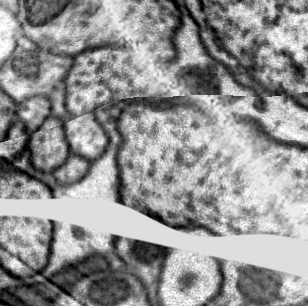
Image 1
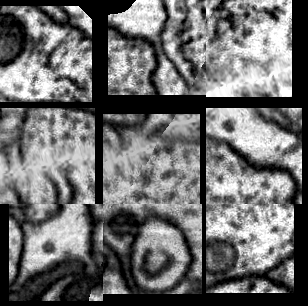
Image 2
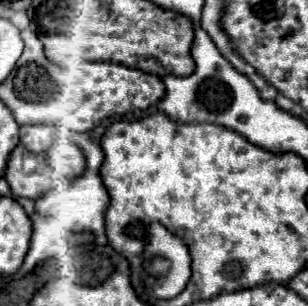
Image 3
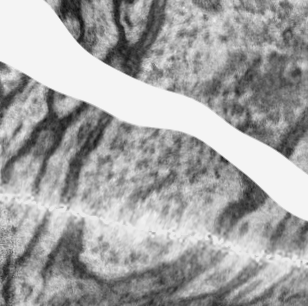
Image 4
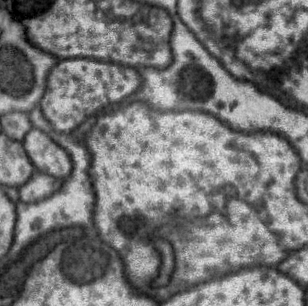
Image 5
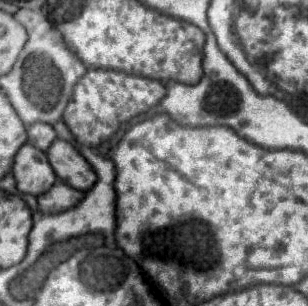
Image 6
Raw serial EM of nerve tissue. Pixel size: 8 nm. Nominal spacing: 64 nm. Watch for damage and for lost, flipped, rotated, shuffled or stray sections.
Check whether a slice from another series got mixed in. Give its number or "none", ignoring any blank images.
4

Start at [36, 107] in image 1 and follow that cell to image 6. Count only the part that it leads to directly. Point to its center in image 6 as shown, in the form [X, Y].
[40, 136]

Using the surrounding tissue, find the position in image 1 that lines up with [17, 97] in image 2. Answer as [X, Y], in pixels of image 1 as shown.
[69, 47]

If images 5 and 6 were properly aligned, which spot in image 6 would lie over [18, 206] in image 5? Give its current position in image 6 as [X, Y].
[35, 213]

